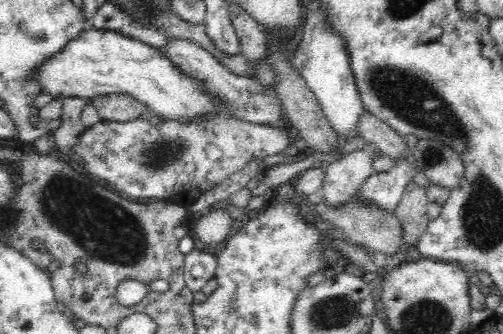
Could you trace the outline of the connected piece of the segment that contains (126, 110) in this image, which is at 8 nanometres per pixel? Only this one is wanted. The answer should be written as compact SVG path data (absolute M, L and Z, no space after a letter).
M126 94L100 95L89 102L98 110L103 121L118 123L141 117L147 109L143 103Z

